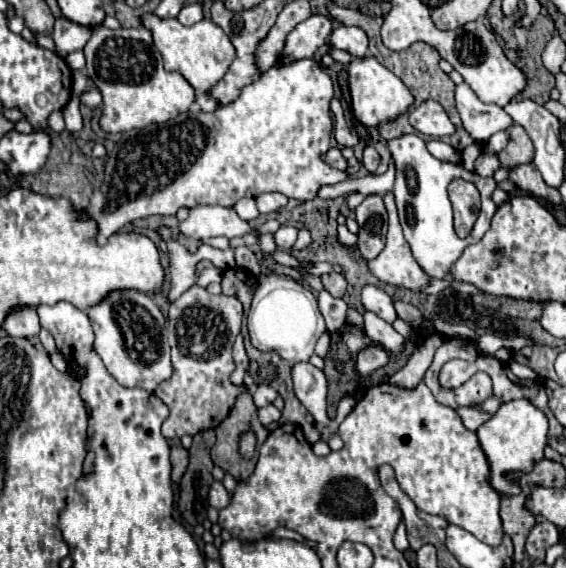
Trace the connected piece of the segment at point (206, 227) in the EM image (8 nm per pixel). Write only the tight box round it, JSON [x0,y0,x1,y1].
[179,206,255,240]

